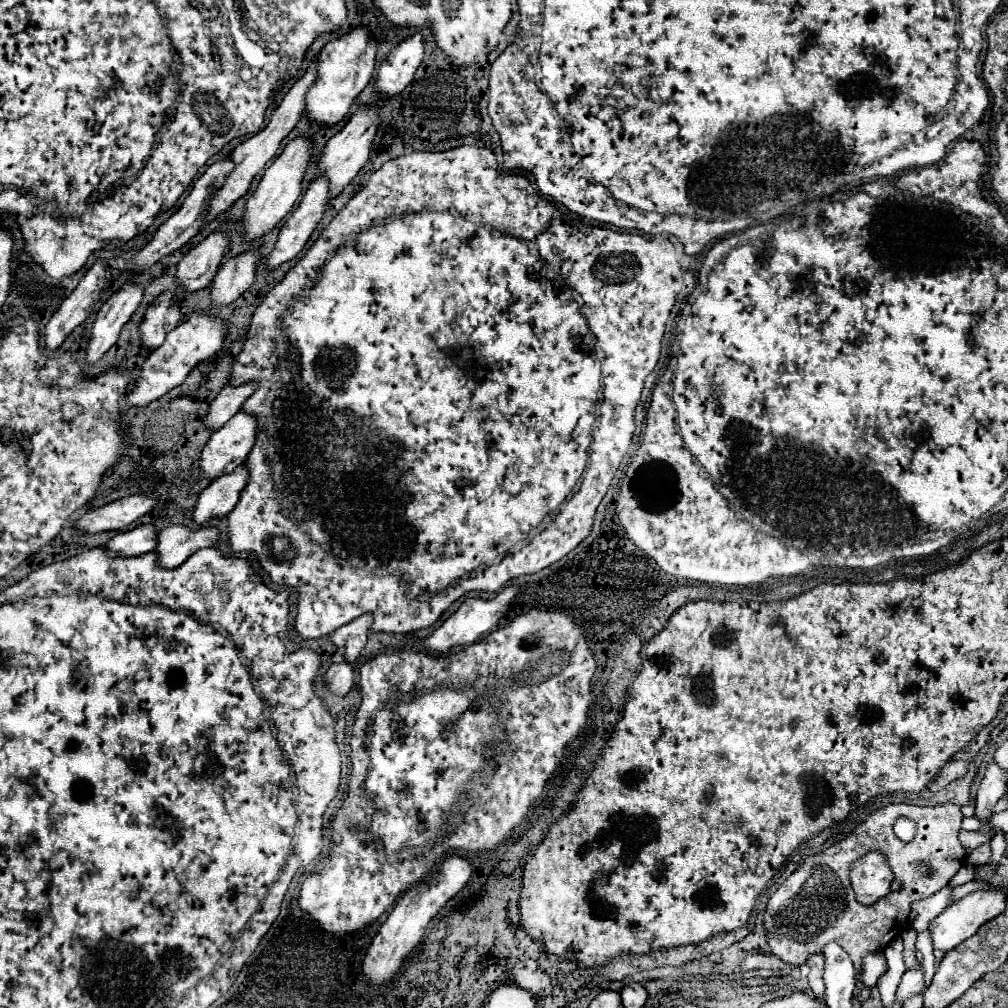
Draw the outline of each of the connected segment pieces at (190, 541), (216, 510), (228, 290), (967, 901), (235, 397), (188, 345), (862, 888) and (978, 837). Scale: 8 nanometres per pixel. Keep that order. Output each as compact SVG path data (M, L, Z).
M170 525L158 531L158 565L166 569L176 569L182 565L192 553L204 547L214 547L218 541L218 531L214 527L202 527L198 531L190 531L182 525Z
M244 465L236 467L228 475L214 479L198 497L198 503L192 513L194 523L202 525L214 517L228 515L238 503L240 491L244 489L246 481L248 481L248 471Z
M256 249L222 263L210 289L212 305L226 307L234 303L254 283L254 275L256 275L254 269L258 261L260 261L260 253Z
M980 889L980 891L974 891L966 897L962 897L960 901L952 903L936 919L930 921L930 933L934 939L934 949L940 949L940 951L954 949L956 945L960 945L962 941L972 937L980 925L984 925L986 921L1004 913L1004 909L1006 909L1006 891L1000 891L1000 889L996 889L996 891Z
M248 383L248 385L240 385L240 387L230 387L226 385L220 395L210 403L204 421L204 427L210 431L218 431L232 415L236 415L236 411L242 407L242 403L254 393L256 385Z
M194 313L186 323L178 325L174 331L170 331L166 335L166 341L164 341L162 347L158 347L156 351L152 351L146 357L132 391L128 391L128 395L126 395L126 403L130 407L144 407L144 405L164 397L170 389L182 385L184 379L188 377L190 369L196 363L200 363L202 359L212 357L216 351L222 349L224 335L226 335L226 325L220 319L214 319L210 315Z
M868 851L862 861L852 861L850 881L856 893L856 901L862 905L874 905L880 897L890 893L892 871L880 851Z
M992 829L992 833L988 833L988 837L984 837L984 833L968 833L968 831L960 831L960 841L966 847L966 853L970 853L972 849L976 849L982 843L990 843L992 837L996 835L996 829Z

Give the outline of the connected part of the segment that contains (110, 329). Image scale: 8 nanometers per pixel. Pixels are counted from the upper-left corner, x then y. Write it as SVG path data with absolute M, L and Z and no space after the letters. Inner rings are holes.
M134 283L126 285L118 293L114 293L98 311L96 321L90 331L88 347L86 347L86 363L94 365L102 355L116 345L120 329L128 323L130 315L138 309L142 301L142 289Z

